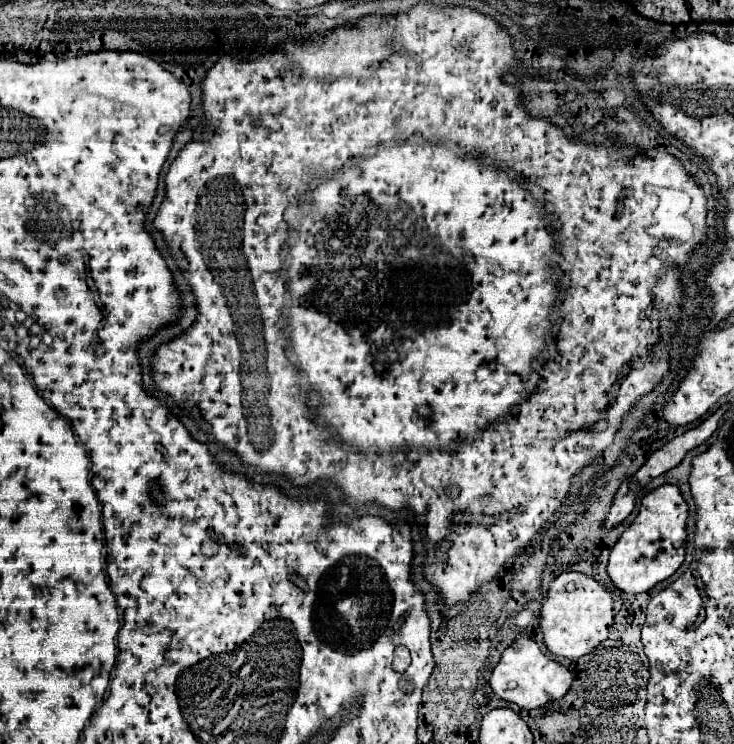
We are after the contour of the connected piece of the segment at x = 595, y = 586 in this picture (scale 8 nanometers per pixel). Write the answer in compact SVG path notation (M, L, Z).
M565 572L551 582L547 600L541 606L539 614L543 642L551 654L577 660L587 652L595 650L607 638L611 624L613 624L611 594L591 576L585 576L581 572Z

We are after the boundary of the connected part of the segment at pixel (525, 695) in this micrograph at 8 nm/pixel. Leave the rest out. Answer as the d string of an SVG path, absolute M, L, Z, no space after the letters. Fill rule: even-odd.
M521 634L501 656L499 664L493 668L493 674L491 674L491 688L493 692L507 700L507 702L513 702L517 704L519 708L523 710L535 710L535 708L541 708L545 706L547 702L551 700L559 700L567 694L567 690L571 688L571 672L561 666L559 662L547 658L537 642L527 636L527 634Z

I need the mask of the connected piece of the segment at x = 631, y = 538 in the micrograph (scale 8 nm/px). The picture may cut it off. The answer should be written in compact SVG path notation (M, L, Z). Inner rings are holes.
M663 484L645 494L637 518L621 534L609 556L607 574L615 588L627 594L641 594L673 576L685 558L685 526L687 504L677 486Z

